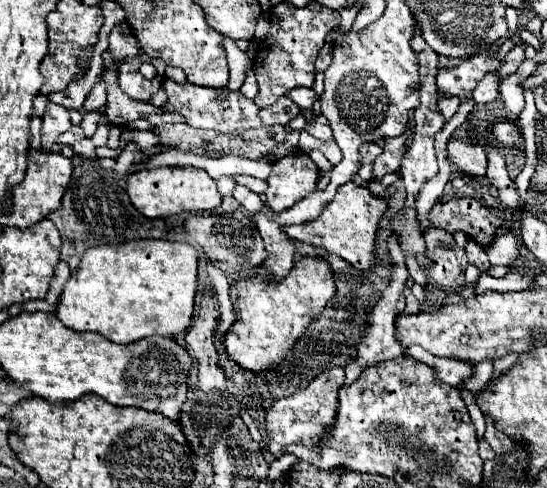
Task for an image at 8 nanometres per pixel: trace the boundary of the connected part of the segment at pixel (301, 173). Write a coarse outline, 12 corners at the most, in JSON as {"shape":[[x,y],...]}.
{"shape":[[306,152],[272,164],[270,210],[282,212],[312,194],[320,168]]}

